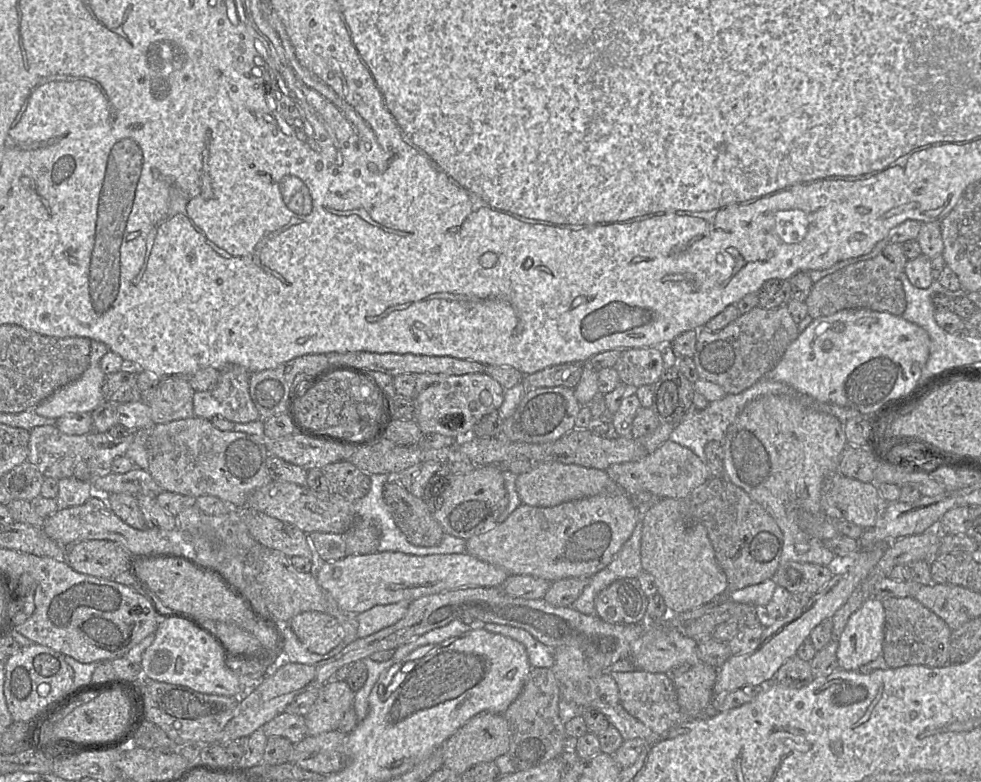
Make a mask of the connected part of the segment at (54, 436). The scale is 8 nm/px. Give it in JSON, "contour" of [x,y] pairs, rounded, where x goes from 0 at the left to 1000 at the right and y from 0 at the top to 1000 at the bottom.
{"contour":[[[49,542],[36,546],[31,551],[29,588],[38,596],[45,610],[53,610],[58,614],[75,610],[94,619],[98,611],[113,604],[116,587],[128,582],[136,564],[136,552],[123,560],[113,559],[110,556],[110,551],[70,556],[62,552],[56,542]]]}

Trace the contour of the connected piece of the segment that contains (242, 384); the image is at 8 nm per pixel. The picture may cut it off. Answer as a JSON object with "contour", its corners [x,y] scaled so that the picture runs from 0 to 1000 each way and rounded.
{"contour":[[[242,465],[229,467],[221,473],[224,474],[224,482],[218,497],[199,500],[198,531],[213,538],[218,532],[225,532],[239,541],[253,541],[265,536],[255,506],[257,477]]]}

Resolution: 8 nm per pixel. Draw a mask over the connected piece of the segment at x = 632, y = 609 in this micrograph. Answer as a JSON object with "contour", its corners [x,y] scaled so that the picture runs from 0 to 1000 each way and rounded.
{"contour":[[[649,739],[627,743],[607,766],[607,785],[624,798],[648,798],[660,794],[661,765]]]}

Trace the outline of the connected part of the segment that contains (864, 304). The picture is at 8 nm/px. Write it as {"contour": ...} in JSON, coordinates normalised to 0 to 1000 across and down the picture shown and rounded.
{"contour":[[[906,311],[892,329],[864,339],[829,363],[820,385],[829,408],[845,404],[859,395],[887,395],[918,404],[924,395],[924,381],[917,350],[926,331],[918,312]]]}

